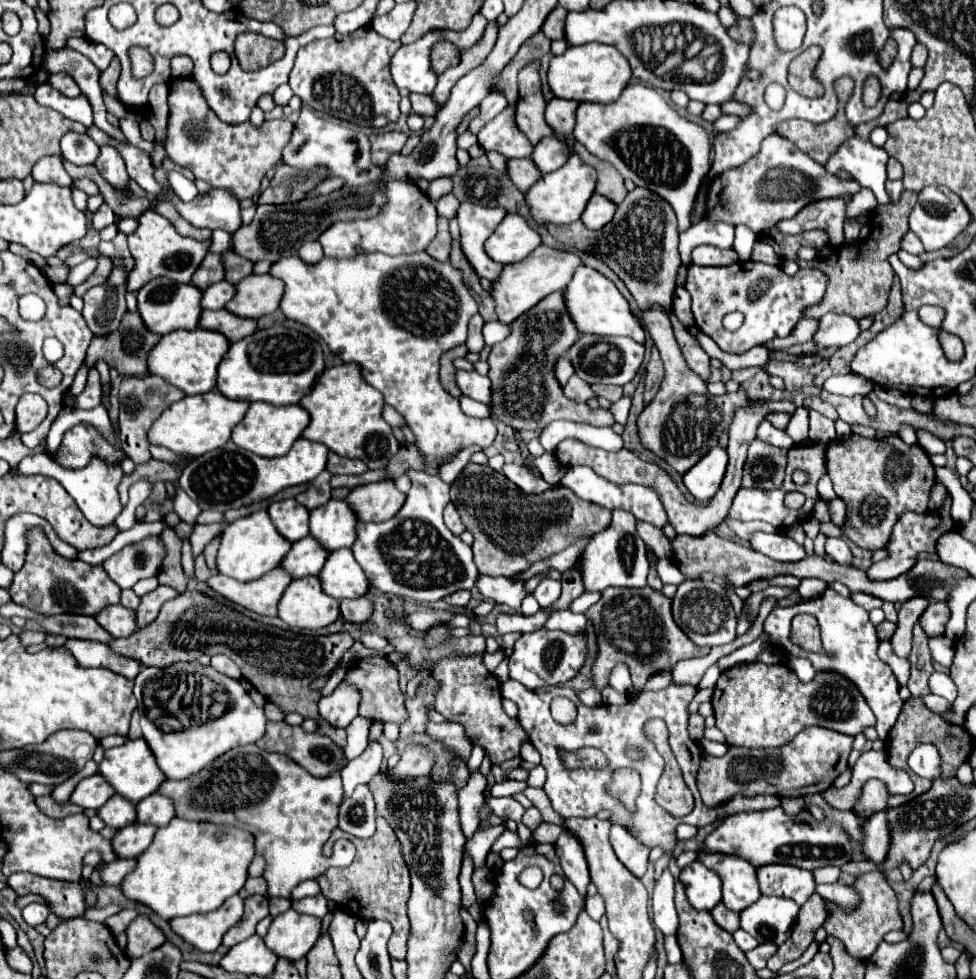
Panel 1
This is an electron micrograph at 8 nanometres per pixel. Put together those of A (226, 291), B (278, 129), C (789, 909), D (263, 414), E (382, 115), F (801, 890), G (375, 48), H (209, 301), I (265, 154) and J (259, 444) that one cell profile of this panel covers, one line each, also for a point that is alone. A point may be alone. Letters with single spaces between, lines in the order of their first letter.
A H
B I
C
D J
E G
F

